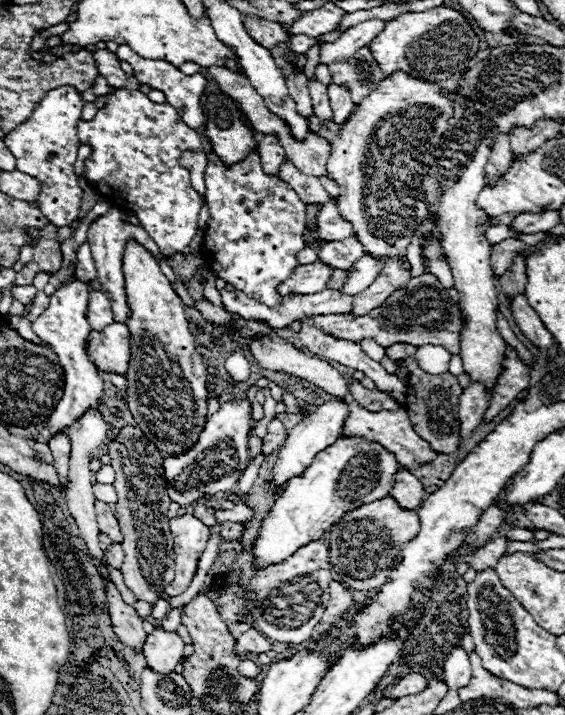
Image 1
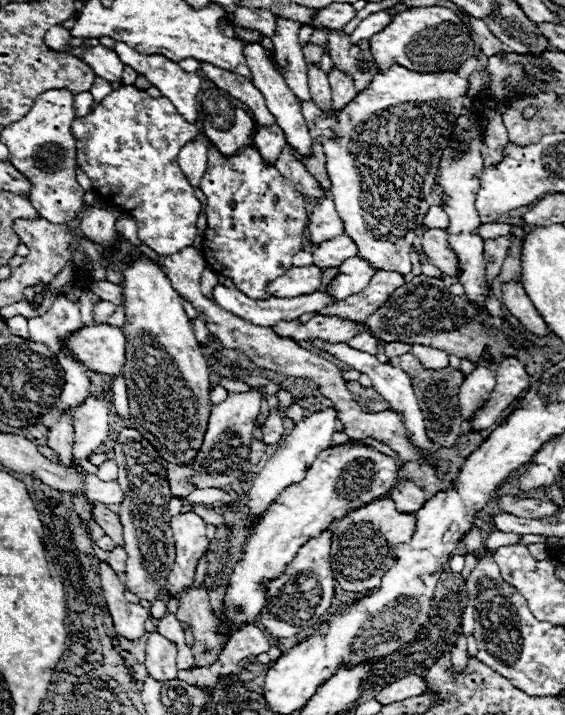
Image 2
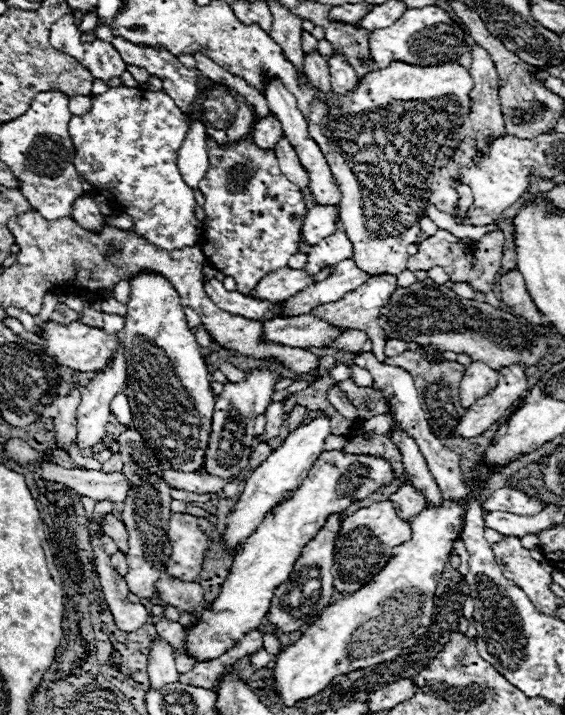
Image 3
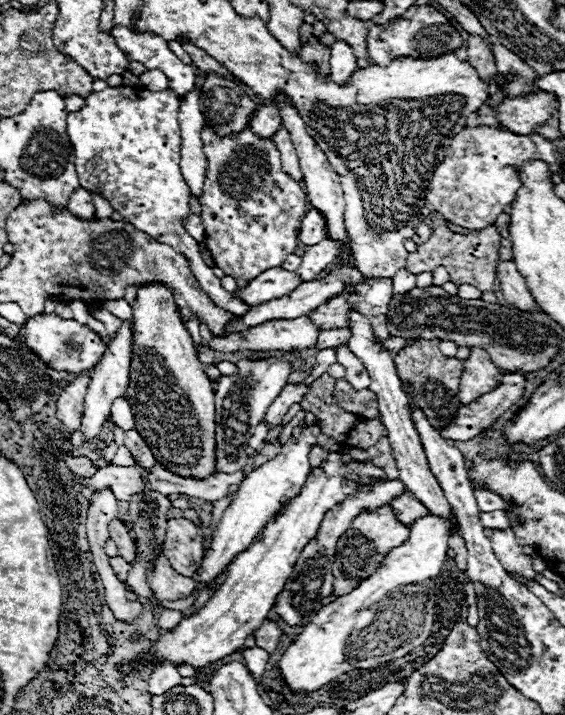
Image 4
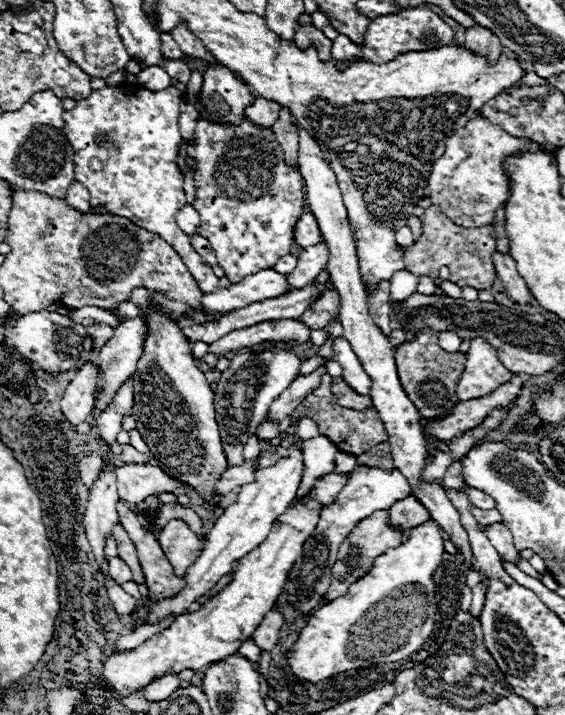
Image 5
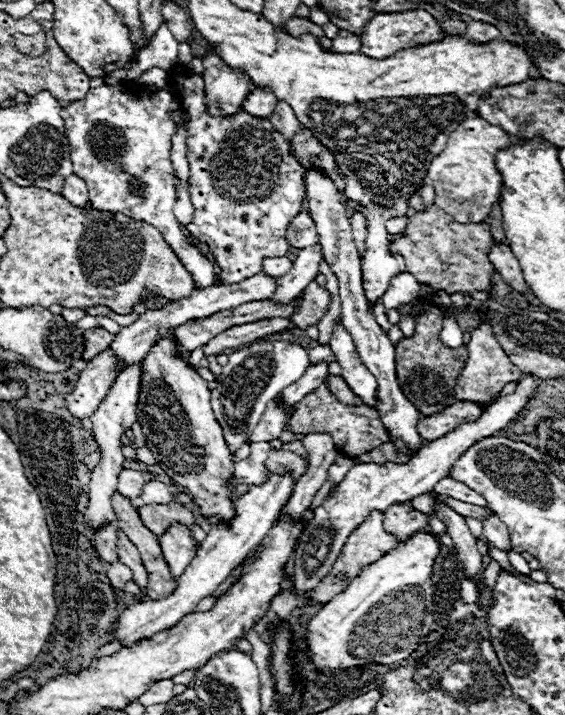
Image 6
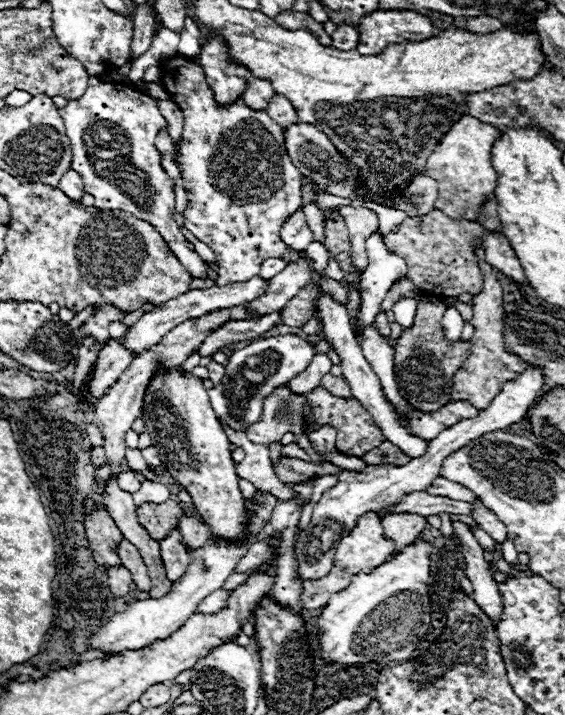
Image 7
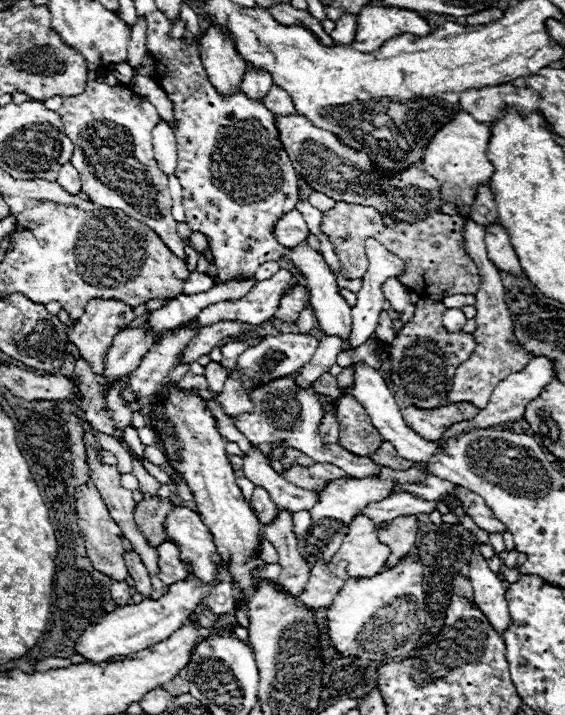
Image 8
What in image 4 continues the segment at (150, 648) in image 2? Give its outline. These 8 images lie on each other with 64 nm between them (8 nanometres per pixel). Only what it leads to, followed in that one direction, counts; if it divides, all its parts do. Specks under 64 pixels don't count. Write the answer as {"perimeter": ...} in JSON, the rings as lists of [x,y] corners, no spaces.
{"perimeter":[[[164,662],[162,666],[154,666],[154,670],[152,670],[152,674],[150,674],[150,680],[148,680],[148,684],[150,684],[148,692],[150,692],[152,696],[162,696],[162,694],[166,694],[170,688],[178,686],[180,680],[182,680],[182,676],[178,674],[176,666],[172,666],[170,662]]]}

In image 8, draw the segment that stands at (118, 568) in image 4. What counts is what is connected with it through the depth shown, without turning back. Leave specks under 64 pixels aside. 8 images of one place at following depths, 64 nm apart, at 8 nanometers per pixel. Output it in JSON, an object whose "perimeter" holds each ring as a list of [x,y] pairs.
{"perimeter":[[[112,582],[110,594],[114,604],[118,606],[128,606],[130,604],[130,586],[126,582]]]}

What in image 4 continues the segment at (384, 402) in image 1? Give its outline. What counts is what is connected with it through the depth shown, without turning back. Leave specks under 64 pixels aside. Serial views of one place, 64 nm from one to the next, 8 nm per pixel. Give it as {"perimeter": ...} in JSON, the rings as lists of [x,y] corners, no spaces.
{"perimeter":[[[336,380],[334,398],[336,404],[340,404],[340,408],[348,412],[362,414],[362,416],[378,416],[376,396],[370,390],[362,390],[362,392],[354,390],[346,380]]]}

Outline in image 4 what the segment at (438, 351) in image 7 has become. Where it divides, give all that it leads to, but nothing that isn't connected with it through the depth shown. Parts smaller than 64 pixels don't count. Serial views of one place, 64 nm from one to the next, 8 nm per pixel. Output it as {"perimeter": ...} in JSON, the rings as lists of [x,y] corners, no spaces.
{"perimeter":[[[416,340],[410,346],[404,346],[394,354],[394,364],[402,382],[410,382],[414,388],[414,404],[428,416],[428,422],[440,430],[444,428],[460,408],[458,384],[464,372],[464,360],[448,358],[440,352],[438,340]]]}

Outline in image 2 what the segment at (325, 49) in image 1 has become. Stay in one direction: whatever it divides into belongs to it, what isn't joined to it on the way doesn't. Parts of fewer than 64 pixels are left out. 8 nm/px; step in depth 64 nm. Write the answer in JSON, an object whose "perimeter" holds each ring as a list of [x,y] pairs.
{"perimeter":[[[378,10],[370,16],[366,16],[358,26],[356,30],[350,34],[350,42],[356,44],[358,40],[368,40],[370,36],[374,36],[376,32],[380,32],[382,28],[386,28],[390,22],[392,22],[394,14],[386,14],[384,10]]]}

